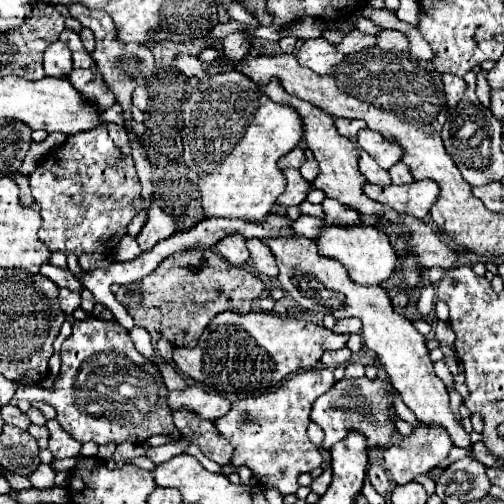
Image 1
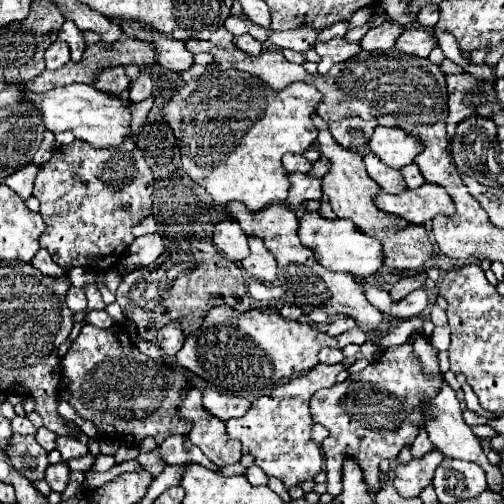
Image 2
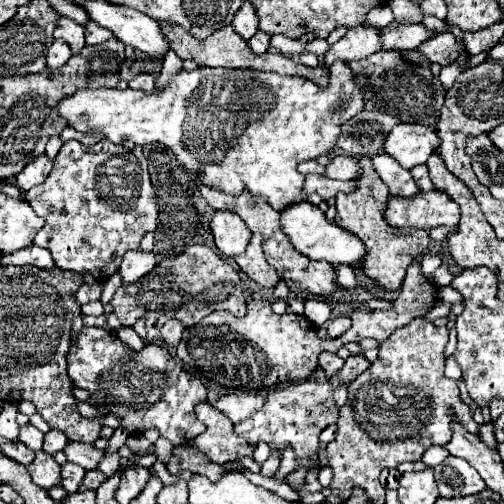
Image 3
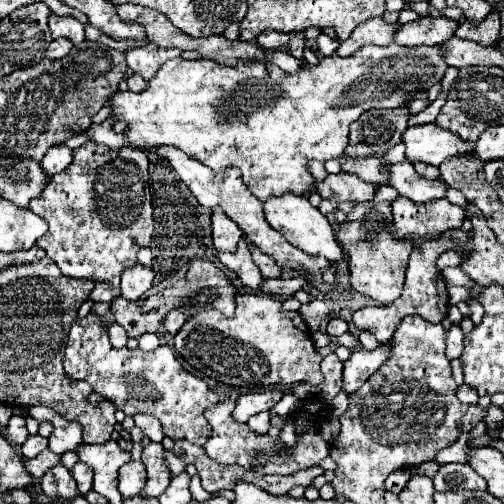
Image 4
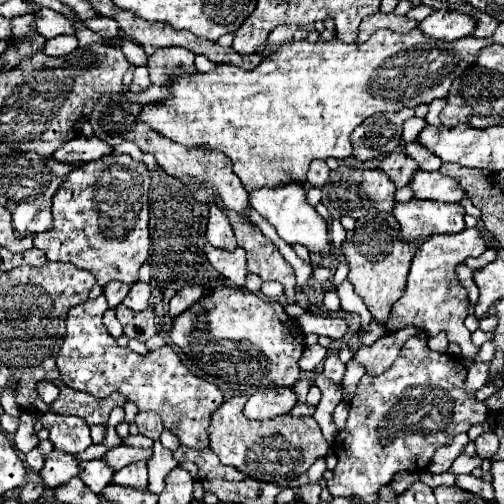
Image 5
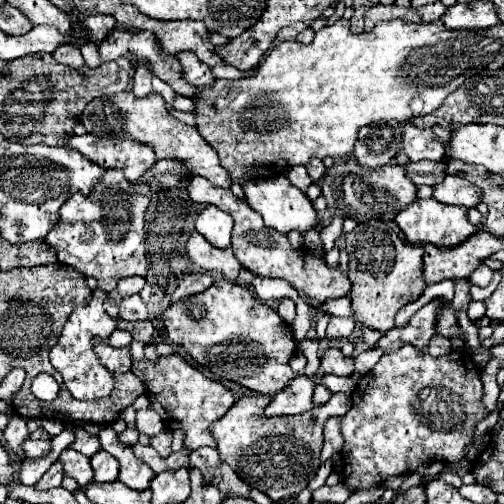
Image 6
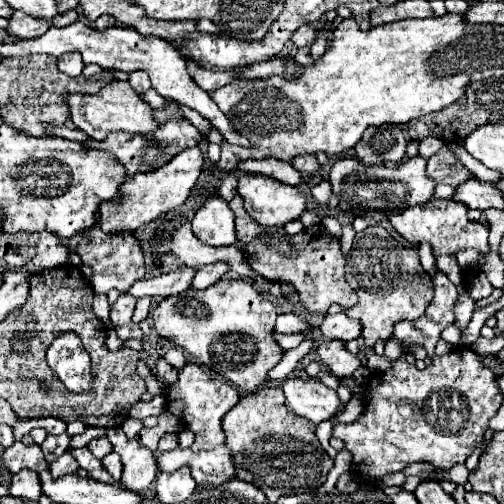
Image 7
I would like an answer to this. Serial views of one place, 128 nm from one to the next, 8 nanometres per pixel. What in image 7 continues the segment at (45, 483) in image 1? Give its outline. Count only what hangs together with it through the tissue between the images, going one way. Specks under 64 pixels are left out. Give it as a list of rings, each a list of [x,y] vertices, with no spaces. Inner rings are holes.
[[[110,452],[102,458],[102,464],[104,464],[104,470],[114,478],[114,480],[120,480],[120,456],[116,456],[116,452]]]

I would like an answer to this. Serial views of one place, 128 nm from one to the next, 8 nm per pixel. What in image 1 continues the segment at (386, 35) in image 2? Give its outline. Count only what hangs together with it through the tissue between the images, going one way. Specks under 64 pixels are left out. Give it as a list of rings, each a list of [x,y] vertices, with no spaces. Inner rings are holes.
[[[352,30],[348,34],[342,36],[342,42],[334,44],[334,48],[338,52],[344,52],[344,54],[352,54],[352,52],[360,52],[362,48],[368,48],[368,46],[374,46],[376,44],[376,38],[370,36],[370,34],[364,34],[364,32],[358,32],[358,30]]]

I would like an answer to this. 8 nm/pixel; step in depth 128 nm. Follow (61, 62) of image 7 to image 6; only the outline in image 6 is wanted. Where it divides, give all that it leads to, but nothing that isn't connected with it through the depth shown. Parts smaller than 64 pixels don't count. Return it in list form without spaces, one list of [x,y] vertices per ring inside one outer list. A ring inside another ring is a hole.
[[[60,44],[60,46],[52,52],[52,56],[54,56],[58,62],[68,64],[70,68],[82,68],[82,64],[84,64],[84,58],[82,58],[80,50],[78,50],[74,44]]]

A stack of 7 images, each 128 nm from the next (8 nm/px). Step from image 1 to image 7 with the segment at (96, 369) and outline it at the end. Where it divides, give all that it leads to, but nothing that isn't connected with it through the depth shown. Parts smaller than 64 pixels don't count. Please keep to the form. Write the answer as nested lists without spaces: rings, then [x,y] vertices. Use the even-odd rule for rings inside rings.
[[[96,294],[94,296],[94,314],[100,322],[104,322],[106,326],[110,326],[110,304],[108,304],[108,298],[104,294]],[[62,332],[46,352],[48,366],[56,372],[62,384],[76,394],[92,392],[94,372],[90,356],[82,346],[82,340],[76,332]],[[186,362],[182,368],[178,368],[178,380],[170,384],[166,392],[166,412],[174,414],[188,430],[194,432],[194,444],[190,446],[194,452],[200,450],[212,450],[224,442],[224,432],[222,432],[222,416],[236,406],[240,400],[240,394],[236,386],[212,378],[208,372],[204,372],[202,366],[194,362]]]

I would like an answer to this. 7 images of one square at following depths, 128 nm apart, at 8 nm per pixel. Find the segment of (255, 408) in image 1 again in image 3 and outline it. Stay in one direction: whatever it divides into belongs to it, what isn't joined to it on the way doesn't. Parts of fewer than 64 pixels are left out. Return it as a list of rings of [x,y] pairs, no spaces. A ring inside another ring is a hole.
[[[360,354],[360,356],[350,356],[346,358],[346,364],[332,376],[326,378],[324,368],[316,368],[314,374],[304,380],[304,382],[296,382],[296,384],[288,384],[284,388],[276,388],[272,392],[268,392],[264,406],[254,412],[250,418],[246,418],[244,422],[234,426],[234,432],[240,434],[242,438],[246,438],[250,444],[258,444],[258,440],[264,440],[272,452],[276,454],[284,454],[286,448],[292,448],[296,454],[296,464],[298,468],[306,468],[308,472],[318,468],[320,462],[312,460],[310,456],[320,452],[320,444],[318,444],[318,434],[328,426],[336,422],[336,404],[332,400],[332,390],[336,384],[340,382],[352,382],[360,372],[364,372],[370,366],[370,362]]]

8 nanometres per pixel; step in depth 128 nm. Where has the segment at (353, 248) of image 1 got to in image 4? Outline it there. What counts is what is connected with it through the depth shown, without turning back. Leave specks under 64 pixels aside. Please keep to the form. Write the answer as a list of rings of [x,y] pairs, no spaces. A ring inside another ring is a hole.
[[[292,192],[284,196],[272,196],[272,200],[264,202],[264,214],[272,228],[276,228],[292,246],[300,248],[308,256],[324,256],[330,262],[340,262],[344,258],[344,250],[336,240],[328,218],[318,208],[314,208],[306,196],[296,196]]]

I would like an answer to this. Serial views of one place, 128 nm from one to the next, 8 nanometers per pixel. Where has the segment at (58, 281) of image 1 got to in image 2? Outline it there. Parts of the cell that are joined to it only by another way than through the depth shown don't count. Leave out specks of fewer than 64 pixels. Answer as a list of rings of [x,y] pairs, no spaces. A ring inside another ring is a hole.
[[[40,248],[40,252],[32,258],[32,266],[38,268],[42,274],[52,276],[52,278],[64,276],[64,268],[60,268],[58,264],[52,264],[52,258],[48,256],[48,252],[44,252],[44,248]]]

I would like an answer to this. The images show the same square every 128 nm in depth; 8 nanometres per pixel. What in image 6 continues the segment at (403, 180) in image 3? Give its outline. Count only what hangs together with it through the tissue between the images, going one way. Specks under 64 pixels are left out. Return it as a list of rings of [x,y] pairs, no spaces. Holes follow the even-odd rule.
[[[446,176],[440,184],[434,184],[432,190],[432,198],[442,204],[474,208],[480,202],[480,190],[462,176]]]

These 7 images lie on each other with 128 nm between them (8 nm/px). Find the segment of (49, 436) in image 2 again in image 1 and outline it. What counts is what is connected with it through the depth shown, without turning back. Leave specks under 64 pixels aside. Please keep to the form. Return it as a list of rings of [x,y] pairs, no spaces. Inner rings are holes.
[[[30,424],[28,432],[32,434],[32,438],[38,442],[40,448],[48,448],[48,428],[46,426],[36,426],[36,424]]]

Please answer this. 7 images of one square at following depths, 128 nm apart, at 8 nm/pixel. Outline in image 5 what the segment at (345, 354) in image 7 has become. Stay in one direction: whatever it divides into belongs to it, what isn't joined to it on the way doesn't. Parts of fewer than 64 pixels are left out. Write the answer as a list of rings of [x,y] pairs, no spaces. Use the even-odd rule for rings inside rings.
[[[336,354],[328,356],[328,358],[324,360],[324,364],[322,364],[322,374],[324,374],[328,380],[336,382],[336,384],[342,384],[344,370],[346,370],[346,366],[338,360],[338,356],[336,356]]]

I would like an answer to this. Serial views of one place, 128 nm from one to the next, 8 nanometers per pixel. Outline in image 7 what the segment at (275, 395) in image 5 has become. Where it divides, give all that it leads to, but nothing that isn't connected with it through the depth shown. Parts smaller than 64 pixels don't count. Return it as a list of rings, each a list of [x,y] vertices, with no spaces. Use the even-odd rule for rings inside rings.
[[[288,378],[284,380],[282,390],[286,394],[288,410],[316,424],[332,418],[342,404],[334,390],[314,378]]]

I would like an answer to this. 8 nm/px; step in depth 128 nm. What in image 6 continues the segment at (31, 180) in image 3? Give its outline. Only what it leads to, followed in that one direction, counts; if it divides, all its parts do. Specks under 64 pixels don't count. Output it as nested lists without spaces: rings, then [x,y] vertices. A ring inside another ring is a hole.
[[[84,134],[72,136],[68,146],[102,168],[124,168],[132,182],[156,162],[152,148],[134,140],[106,140],[96,134]]]

